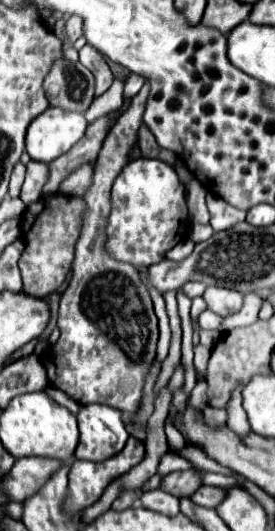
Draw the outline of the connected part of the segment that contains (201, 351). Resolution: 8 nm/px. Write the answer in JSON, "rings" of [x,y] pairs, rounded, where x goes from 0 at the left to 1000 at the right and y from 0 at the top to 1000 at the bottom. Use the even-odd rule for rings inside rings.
{"rings":[[[705,650],[705,687],[713,687],[720,699],[735,702],[735,710],[742,710],[742,702],[749,702],[749,684],[756,684],[756,676],[764,676],[764,657],[749,657],[742,650]]]}

